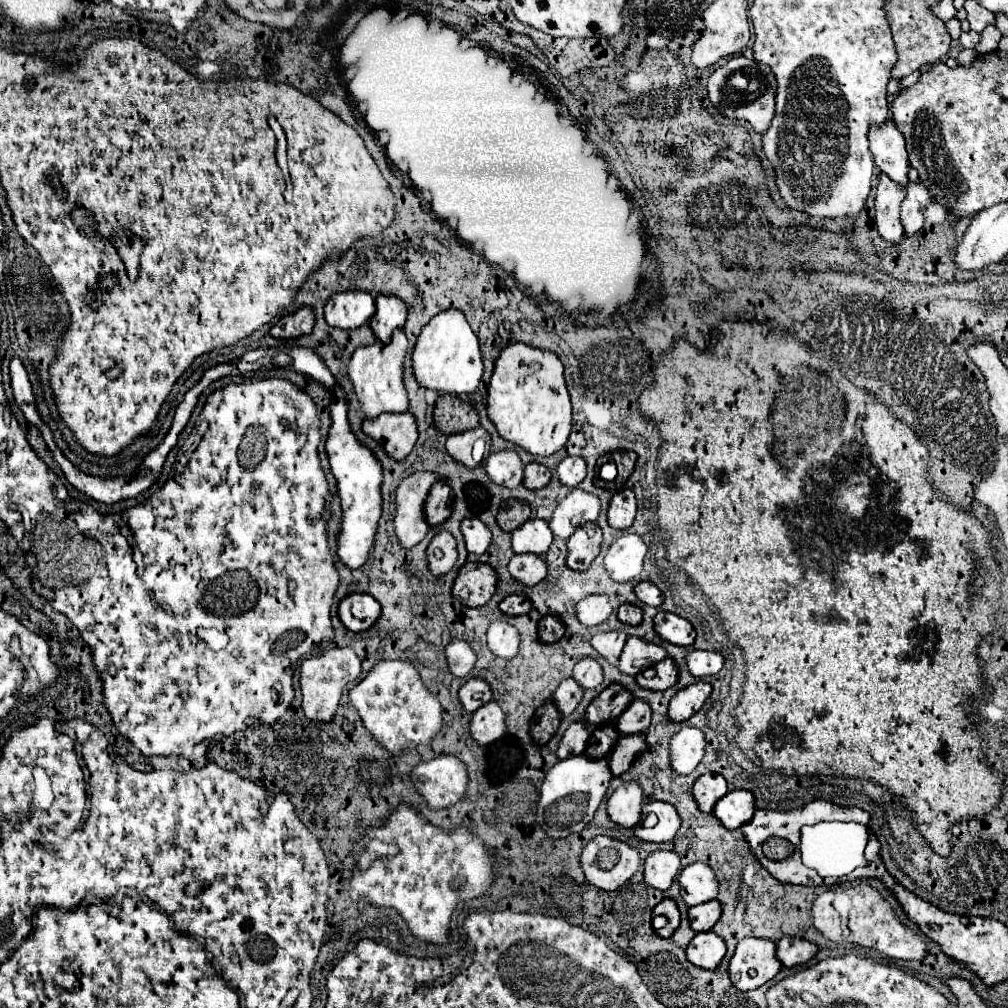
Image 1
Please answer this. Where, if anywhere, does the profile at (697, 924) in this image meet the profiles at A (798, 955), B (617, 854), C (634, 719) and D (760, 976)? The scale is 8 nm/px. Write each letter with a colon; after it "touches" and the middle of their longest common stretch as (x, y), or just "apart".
A: apart
B: apart
C: apart
D: apart

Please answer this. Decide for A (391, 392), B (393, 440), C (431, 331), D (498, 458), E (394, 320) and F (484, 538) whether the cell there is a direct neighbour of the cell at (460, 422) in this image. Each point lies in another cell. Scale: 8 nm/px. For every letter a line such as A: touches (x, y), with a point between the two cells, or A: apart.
A: apart
B: apart
C: touches (457, 395)
D: apart
E: apart
F: apart

